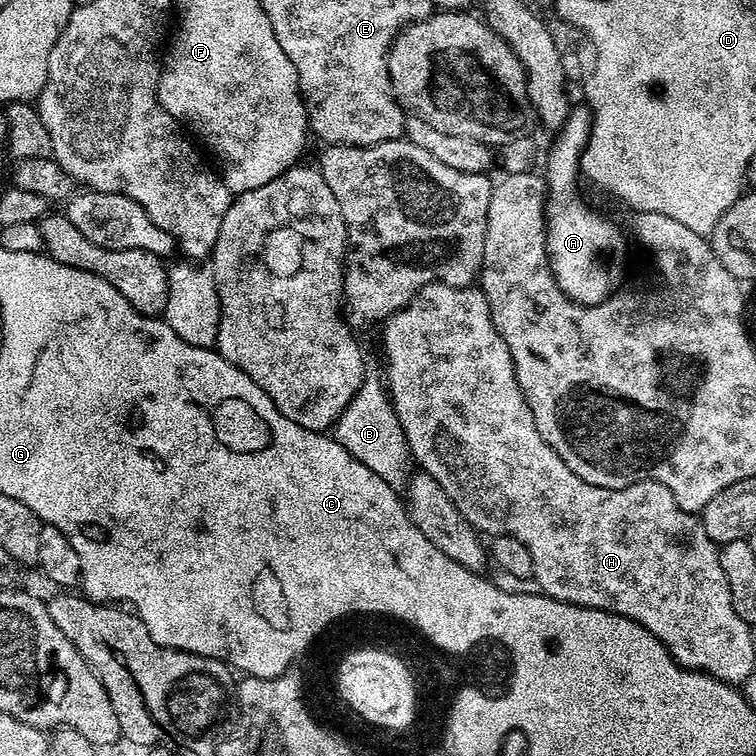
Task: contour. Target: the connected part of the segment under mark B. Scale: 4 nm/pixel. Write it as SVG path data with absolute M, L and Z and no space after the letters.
M372 374L365 375L358 394L336 420L334 438L351 456L358 458L362 466L370 466L370 470L374 470L374 474L378 474L378 478L385 480L391 488L400 490L405 487L414 461L381 377L379 380Z

